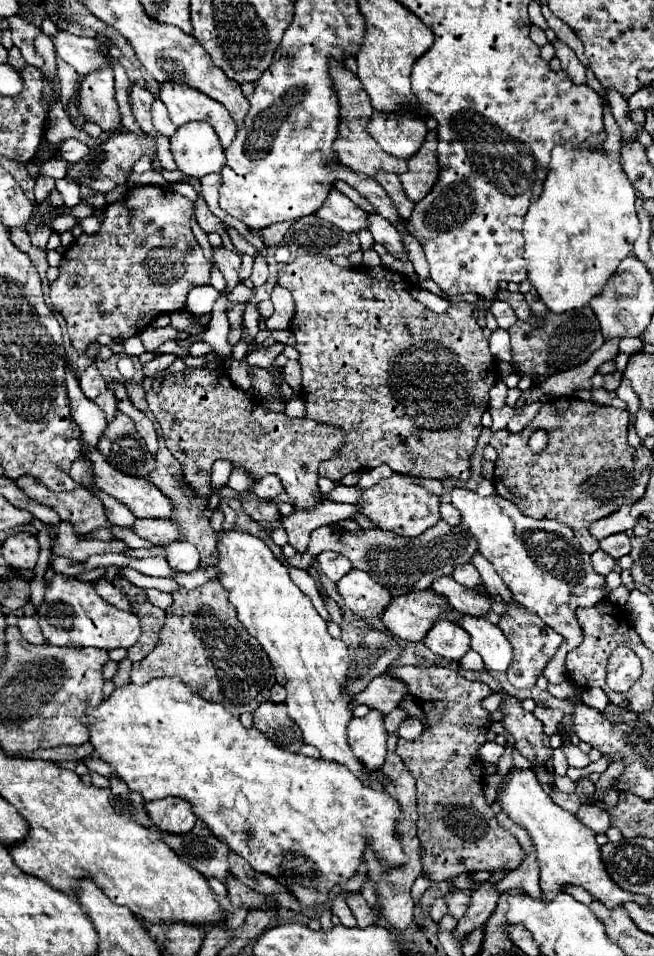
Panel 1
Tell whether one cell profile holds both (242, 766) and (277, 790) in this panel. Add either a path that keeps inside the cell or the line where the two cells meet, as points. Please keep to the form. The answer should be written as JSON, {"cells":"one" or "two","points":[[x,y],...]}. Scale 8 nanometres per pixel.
{"cells":"one","points":[[261,772]]}

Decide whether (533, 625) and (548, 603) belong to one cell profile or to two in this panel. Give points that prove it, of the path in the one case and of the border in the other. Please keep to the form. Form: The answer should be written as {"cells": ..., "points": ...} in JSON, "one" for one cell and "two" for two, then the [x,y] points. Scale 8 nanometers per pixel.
{"cells":"two","points":[[515,602],[521,604],[529,612],[537,614],[545,624],[551,626],[557,634],[564,638],[563,643],[550,661]]}

